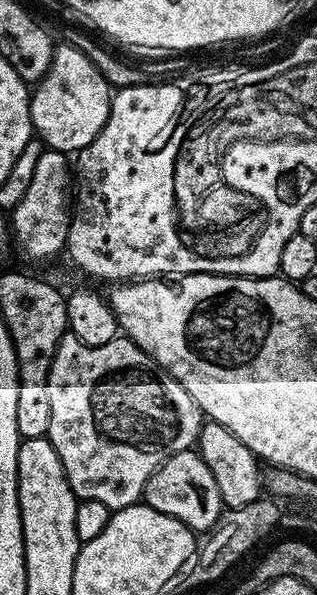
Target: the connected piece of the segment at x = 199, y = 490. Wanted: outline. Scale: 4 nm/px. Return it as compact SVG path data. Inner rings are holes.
M194 449L168 458L147 481L142 499L148 507L174 516L198 533L211 530L219 522L224 507L213 473Z

